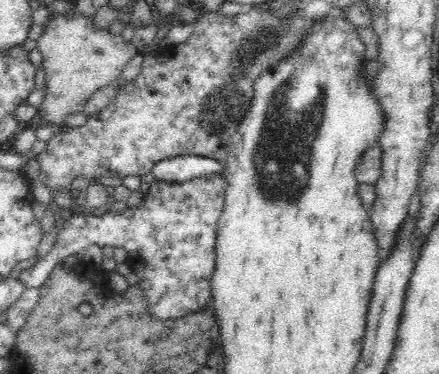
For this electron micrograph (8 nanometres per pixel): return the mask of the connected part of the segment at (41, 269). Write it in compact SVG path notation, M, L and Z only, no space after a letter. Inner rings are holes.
M210 174L201 178L194 178L187 182L163 182L155 180L143 202L137 208L127 208L121 213L104 213L101 216L91 212L72 215L63 223L57 232L57 239L53 242L48 254L40 261L30 262L20 267L20 281L24 286L41 285L52 272L53 268L66 261L68 256L80 254L89 246L112 246L126 251L126 263L137 274L142 287L149 311L156 319L167 320L184 317L193 312L199 312L212 299L211 280L215 271L215 230L218 219L223 211L225 201L226 178L223 174Z

